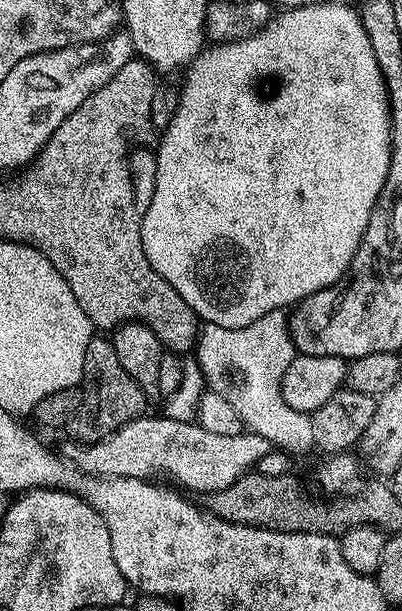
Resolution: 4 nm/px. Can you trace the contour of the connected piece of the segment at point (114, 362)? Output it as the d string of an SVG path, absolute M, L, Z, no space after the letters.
M95 335L90 338L88 351L84 351L84 371L82 372L82 406L77 417L70 422L68 433L73 440L79 443L99 441L112 431L124 427L129 421L143 416L142 409L148 404L146 392L124 371L120 359L116 356L113 340Z

